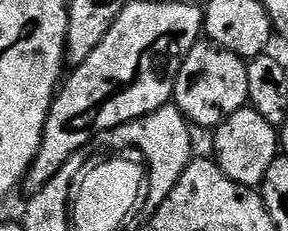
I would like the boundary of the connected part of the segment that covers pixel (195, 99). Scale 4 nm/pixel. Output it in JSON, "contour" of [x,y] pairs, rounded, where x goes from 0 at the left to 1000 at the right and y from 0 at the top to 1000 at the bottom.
{"contour":[[[694,182],[656,216],[615,320],[604,463],[618,468],[681,558],[750,558],[795,494],[865,450],[861,264],[729,182]]]}

